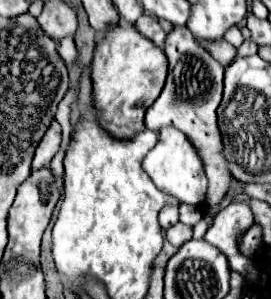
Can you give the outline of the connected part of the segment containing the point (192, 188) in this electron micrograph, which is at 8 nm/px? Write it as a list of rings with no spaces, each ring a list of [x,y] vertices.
[[[162,129],[158,133],[156,147],[144,157],[144,171],[150,175],[160,191],[176,197],[178,201],[194,207],[200,207],[200,201],[204,201],[204,189],[208,187],[208,181],[204,177],[204,165],[200,165],[196,149],[192,149],[192,143],[178,129]]]

